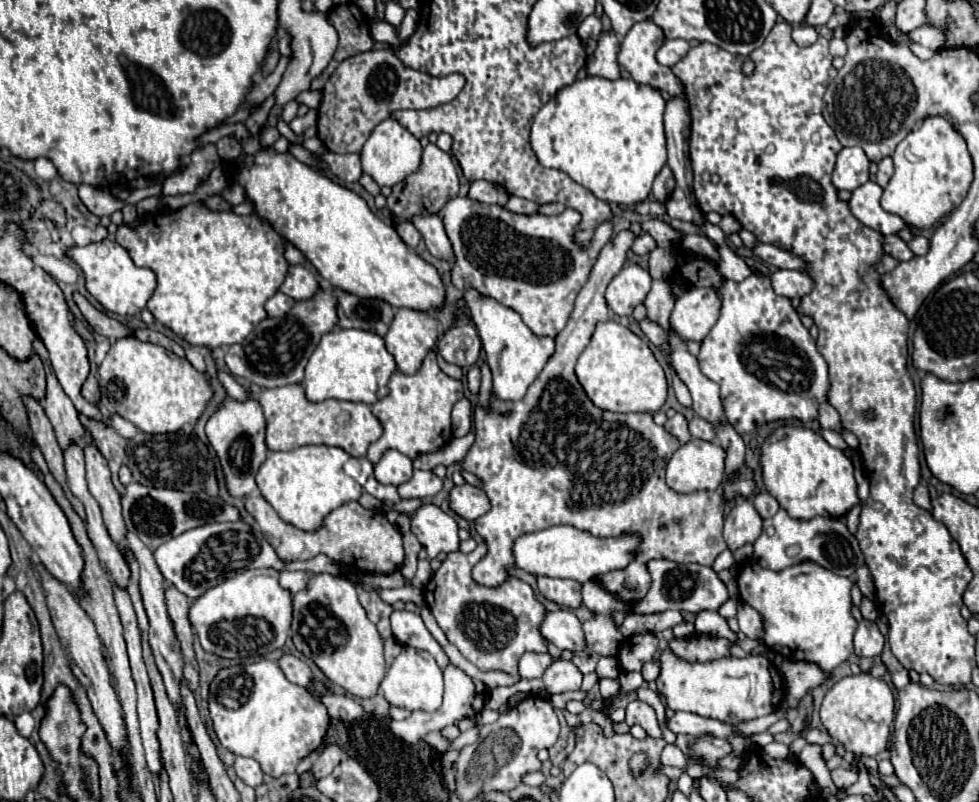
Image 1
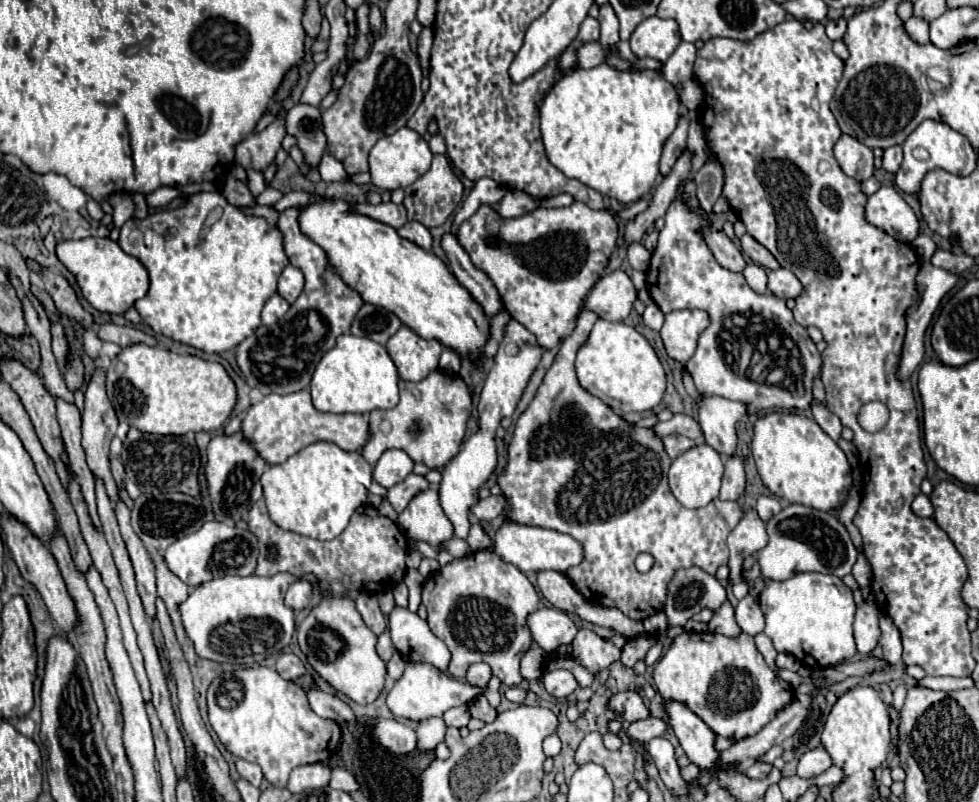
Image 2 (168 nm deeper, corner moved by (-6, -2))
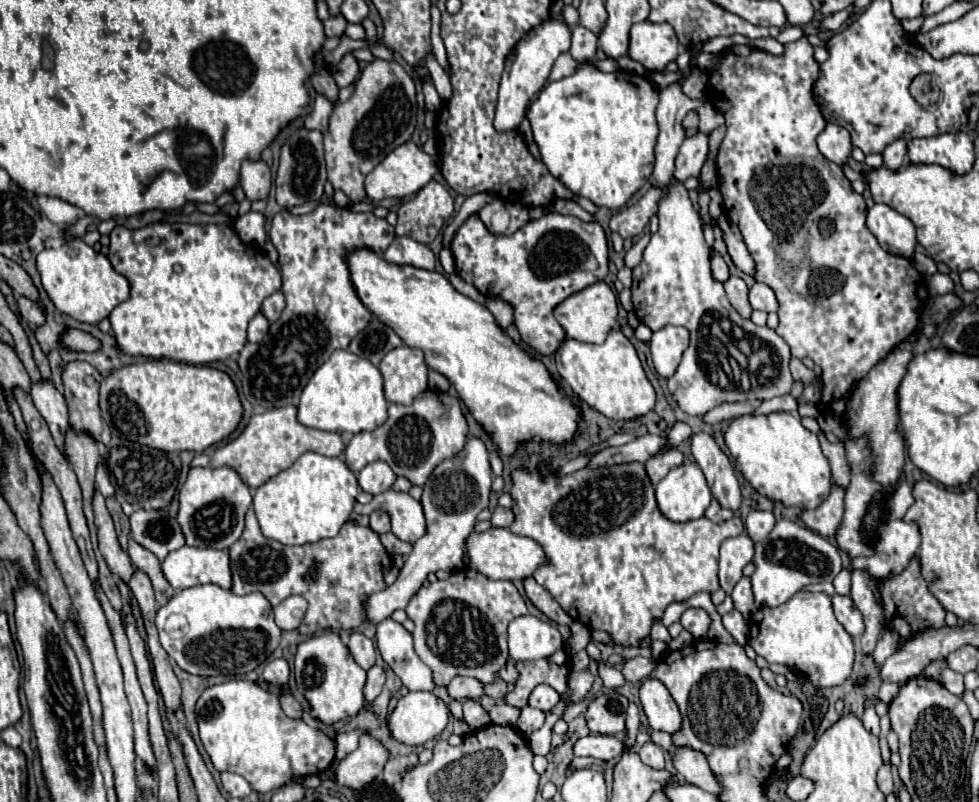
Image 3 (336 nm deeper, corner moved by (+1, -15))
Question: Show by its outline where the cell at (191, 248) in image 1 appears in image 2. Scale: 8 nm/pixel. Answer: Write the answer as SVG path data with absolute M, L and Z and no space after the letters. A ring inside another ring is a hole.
M198 193L192 195L184 207L174 211L160 211L148 215L146 219L126 221L120 229L118 245L124 253L136 257L150 275L150 289L146 297L134 303L134 309L140 313L142 321L152 327L152 331L192 345L204 353L222 353L234 349L260 327L260 311L276 293L278 277L288 265L288 257L282 247L282 233L268 225L264 217L244 215L238 207L230 205L224 195L218 193ZM214 207L222 207L224 213L216 225L212 225L210 231L200 237L202 223Z

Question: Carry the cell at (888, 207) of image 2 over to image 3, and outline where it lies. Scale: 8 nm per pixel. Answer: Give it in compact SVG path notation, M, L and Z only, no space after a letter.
M875 204L873 208L869 208L867 228L887 252L913 258L913 250L917 244L913 222L891 206Z

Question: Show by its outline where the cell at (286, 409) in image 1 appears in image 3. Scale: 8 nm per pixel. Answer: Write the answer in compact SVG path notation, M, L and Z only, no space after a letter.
M285 406L285 408L273 408L263 414L253 414L249 424L243 428L243 432L221 446L211 460L211 466L231 466L239 472L239 476L251 486L257 488L265 484L269 478L277 476L285 468L289 468L301 454L305 452L319 452L323 456L341 456L345 452L345 442L341 434L335 432L323 432L303 426L297 420L297 408Z

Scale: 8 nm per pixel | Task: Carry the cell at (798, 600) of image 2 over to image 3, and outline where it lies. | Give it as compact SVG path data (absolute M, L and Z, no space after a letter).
M797 592L777 608L761 608L749 620L749 644L771 664L785 664L817 688L843 684L853 670L855 648L851 636L833 614L831 596L823 592Z

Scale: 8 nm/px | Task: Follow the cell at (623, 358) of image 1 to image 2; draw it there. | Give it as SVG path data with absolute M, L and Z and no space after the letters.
M598 319L588 339L580 345L576 353L576 373L586 391L618 413L650 411L662 401L666 389L664 367L650 343L634 327L606 319Z

